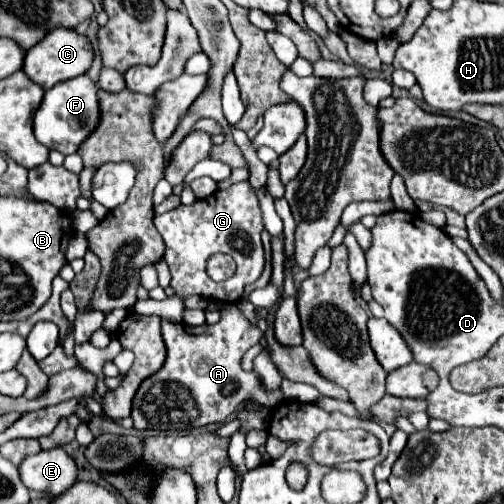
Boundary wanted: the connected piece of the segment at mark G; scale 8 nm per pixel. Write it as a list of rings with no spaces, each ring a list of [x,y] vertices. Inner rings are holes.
[[[239,182],[239,184],[233,184],[231,188],[227,190],[217,190],[215,196],[209,196],[205,200],[195,200],[195,204],[191,206],[179,206],[167,214],[161,214],[161,216],[155,216],[155,228],[159,230],[159,234],[163,236],[165,240],[165,262],[171,270],[171,286],[177,290],[177,296],[173,298],[167,298],[163,302],[157,302],[157,300],[139,300],[137,306],[133,306],[135,312],[139,314],[157,314],[161,318],[167,318],[171,322],[177,322],[181,318],[181,312],[183,312],[183,302],[181,298],[183,296],[191,296],[191,294],[197,294],[197,296],[203,296],[203,298],[209,298],[209,300],[217,300],[217,302],[237,302],[241,296],[243,296],[243,290],[247,284],[253,284],[261,272],[263,272],[263,266],[265,266],[265,258],[263,258],[263,246],[261,246],[261,230],[263,230],[263,214],[261,214],[261,208],[259,208],[259,198],[255,194],[255,190],[251,188],[249,182]],[[215,252],[223,252],[223,254],[229,254],[235,262],[237,262],[237,272],[227,278],[225,282],[213,282],[207,272],[205,272],[205,264],[207,260],[215,254]]]

